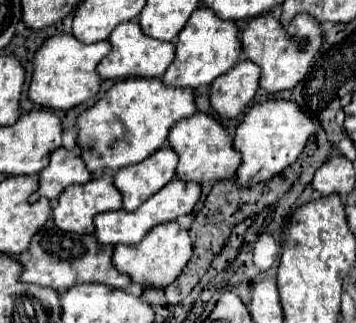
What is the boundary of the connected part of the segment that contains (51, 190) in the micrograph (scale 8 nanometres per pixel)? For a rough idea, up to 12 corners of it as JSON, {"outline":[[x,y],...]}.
{"outline":[[80,147],[56,149],[40,171],[40,197],[92,179]]}

